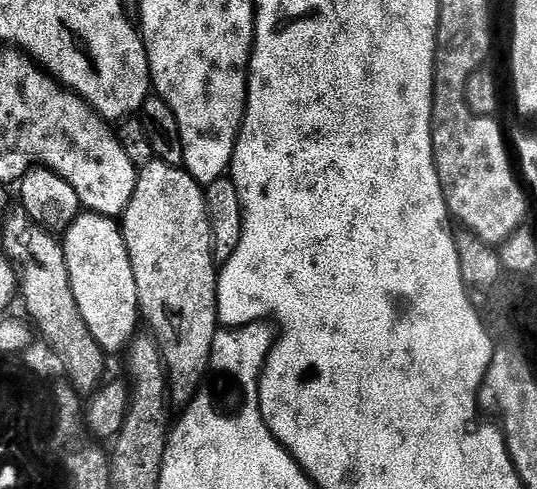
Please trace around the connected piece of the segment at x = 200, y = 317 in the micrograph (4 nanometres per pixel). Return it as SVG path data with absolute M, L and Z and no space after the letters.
M158 160L142 163L135 179L133 194L121 215L123 239L129 248L133 277L137 279L139 312L144 323L151 325L150 333L159 343L163 365L167 371L169 398L179 408L200 393L207 366L212 365L211 349L215 333L220 330L219 276L217 263L211 255L211 225L207 215L207 195L186 169L170 166Z

